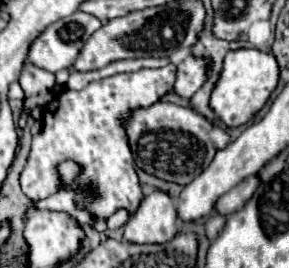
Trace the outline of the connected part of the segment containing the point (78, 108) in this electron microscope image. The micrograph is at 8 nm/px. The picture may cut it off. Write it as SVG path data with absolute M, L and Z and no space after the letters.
M168 64L158 70L114 74L104 80L90 82L80 92L64 90L56 94L54 100L42 108L44 126L42 132L36 134L32 140L32 150L26 168L22 170L20 176L22 192L32 200L40 200L58 192L62 186L56 166L70 158L82 164L84 168L82 174L70 186L78 188L90 182L98 186L96 190L98 198L88 206L92 214L106 220L118 208L126 208L130 214L136 212L142 200L142 190L134 170L134 160L128 146L126 130L122 128L122 120L128 118L130 110L150 106L158 102L166 92L172 92L174 80L176 80L176 66Z

